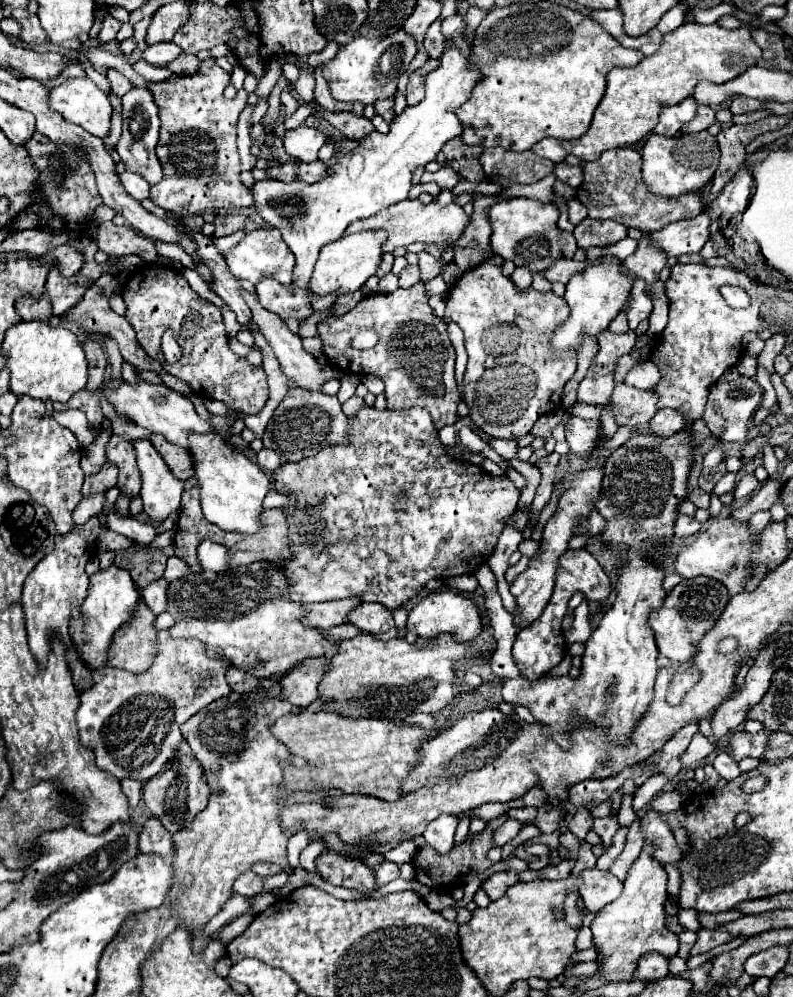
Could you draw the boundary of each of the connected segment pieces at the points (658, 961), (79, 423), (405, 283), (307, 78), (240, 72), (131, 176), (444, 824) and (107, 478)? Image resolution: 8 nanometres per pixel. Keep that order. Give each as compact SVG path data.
M644 955L638 963L638 971L636 971L636 979L640 981L656 981L668 975L668 959L664 959L664 955Z
M78 409L54 411L52 417L63 427L70 429L82 447L87 447L94 441L94 437L90 433L85 413L79 412L82 411Z
M406 265L400 273L400 287L402 289L410 289L412 285L416 285L420 279L420 269L416 265Z
M304 71L300 73L300 81L294 83L296 91L300 93L300 99L302 99L304 103L310 103L312 107L316 107L316 101L314 101L314 85L316 85L314 77L312 77L310 73L304 73Z
M237 64L233 68L233 72L230 75L230 83L237 89L240 90L243 88L243 83L246 78L247 71L242 67L242 65Z
M124 171L120 175L126 191L136 199L136 201L142 201L148 197L148 191L150 191L150 185L146 179L142 179L138 173L132 173L132 171Z
M442 814L432 821L424 831L424 839L432 845L438 853L448 853L454 847L454 833L459 819L456 816Z
M104 463L100 473L90 475L90 477L84 479L82 497L90 497L94 493L106 493L108 489L112 489L116 485L116 479L118 479L116 467L112 467L112 463Z

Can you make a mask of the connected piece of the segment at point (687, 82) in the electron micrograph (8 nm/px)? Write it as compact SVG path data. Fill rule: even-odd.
M684 23L676 31L666 33L662 47L654 55L642 59L636 67L612 69L608 73L606 95L594 111L590 129L580 139L560 141L560 145L582 161L596 161L602 151L638 143L658 123L660 109L690 97L698 81L706 79L722 85L756 65L762 51L750 37L750 29L752 25L748 23L738 31L724 29L718 23Z

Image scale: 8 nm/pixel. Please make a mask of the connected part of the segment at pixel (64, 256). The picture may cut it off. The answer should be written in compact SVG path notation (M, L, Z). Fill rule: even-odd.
M56 247L54 251L46 253L40 261L54 261L54 265L60 269L60 275L66 275L66 277L72 277L74 273L78 273L78 269L82 267L84 263L84 257L72 249L72 247Z

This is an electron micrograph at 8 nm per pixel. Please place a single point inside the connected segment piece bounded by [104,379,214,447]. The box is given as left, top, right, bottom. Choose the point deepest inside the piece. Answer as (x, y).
(153, 406)

